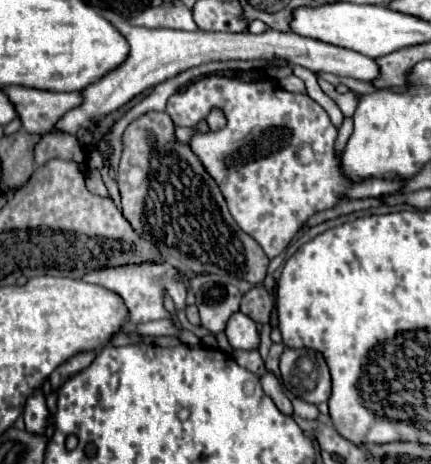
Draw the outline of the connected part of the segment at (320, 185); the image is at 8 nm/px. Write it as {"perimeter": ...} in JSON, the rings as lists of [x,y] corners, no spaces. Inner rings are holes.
{"perimeter":[[[211,74],[203,76],[201,82],[193,82],[185,92],[173,94],[167,102],[167,114],[175,126],[195,126],[207,118],[213,106],[223,108],[227,126],[217,132],[195,134],[189,146],[217,180],[239,228],[263,248],[269,260],[287,248],[313,214],[333,208],[341,198],[377,198],[407,186],[407,180],[401,178],[365,178],[363,182],[353,182],[343,176],[341,156],[335,154],[337,128],[329,120],[329,114],[307,94],[275,88],[267,78],[241,82]],[[305,144],[313,150],[311,162],[301,162],[299,158]]]}

